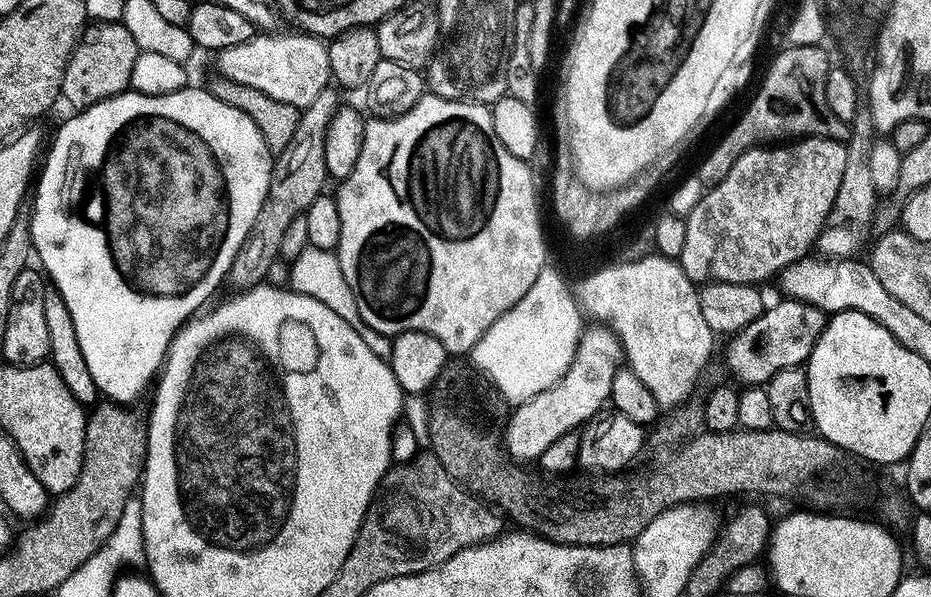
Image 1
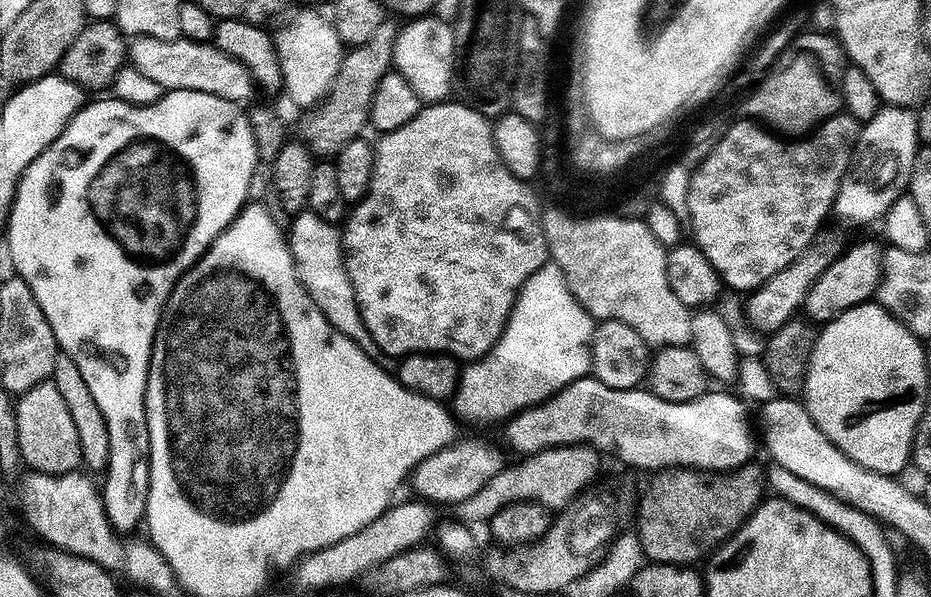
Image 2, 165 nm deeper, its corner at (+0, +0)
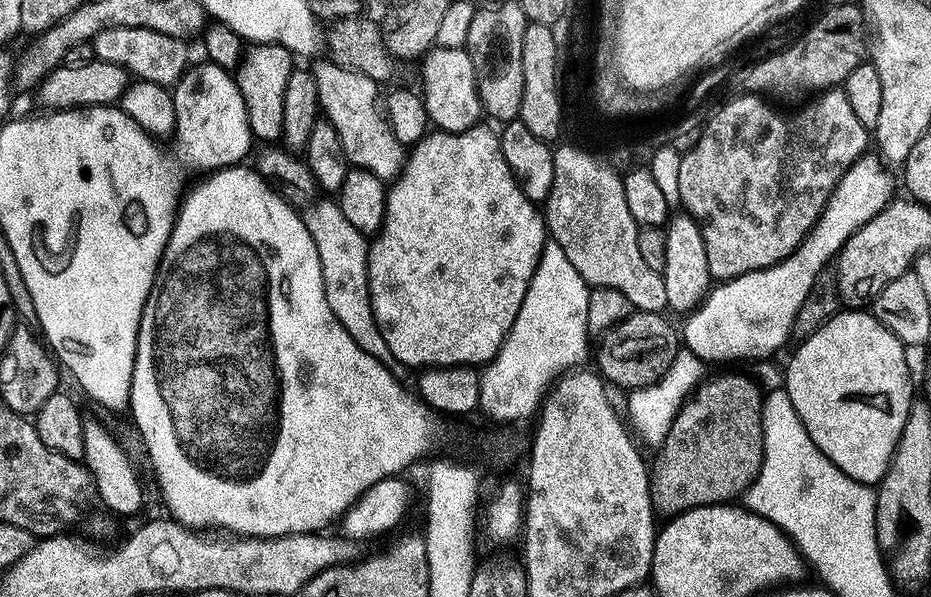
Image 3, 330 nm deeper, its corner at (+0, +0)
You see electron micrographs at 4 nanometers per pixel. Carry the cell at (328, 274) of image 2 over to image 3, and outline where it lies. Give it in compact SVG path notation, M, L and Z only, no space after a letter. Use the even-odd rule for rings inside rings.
M320 198L307 205L303 217L306 230L310 230L310 238L314 238L314 246L318 246L318 262L322 262L322 282L326 290L326 302L330 302L334 318L342 322L346 334L350 334L350 338L354 338L354 342L358 342L358 346L362 346L366 354L382 362L382 366L386 366L393 376L404 378L404 375L409 375L408 367L398 362L394 354L390 354L390 346L386 346L386 338L382 338L376 325L368 289L370 244L365 233L354 230L354 226L346 222L346 214L342 214L339 203L332 198Z

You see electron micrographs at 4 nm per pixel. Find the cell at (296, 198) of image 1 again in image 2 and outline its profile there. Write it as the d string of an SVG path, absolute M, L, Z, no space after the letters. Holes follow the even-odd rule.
M386 18L378 30L371 35L368 44L349 47L344 53L344 60L340 64L340 69L336 75L336 80L332 84L332 89L328 95L320 101L319 104L307 109L303 113L304 116L300 120L299 139L307 144L311 150L313 157L316 158L335 158L350 141L357 139L361 135L360 132L365 127L369 127L370 106L374 98L374 90L378 90L378 82L393 67L392 51L394 50L394 42L396 41L397 25L391 24L391 19Z

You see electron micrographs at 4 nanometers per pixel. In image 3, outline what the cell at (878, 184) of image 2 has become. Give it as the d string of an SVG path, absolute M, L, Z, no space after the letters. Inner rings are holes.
M865 154L857 158L832 191L819 223L794 254L773 268L747 272L717 283L699 308L687 313L684 328L682 324L683 347L705 362L760 360L774 355L787 342L788 335L793 335L798 310L812 293L814 282L827 269L824 267L839 257L845 242L855 232L892 203L892 176L887 170L879 155Z

